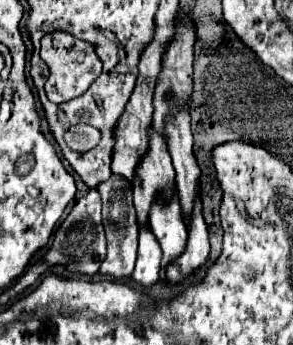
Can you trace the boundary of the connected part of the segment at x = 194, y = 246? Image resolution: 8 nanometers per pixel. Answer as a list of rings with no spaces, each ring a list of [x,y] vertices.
[[[197,195],[195,203],[193,203],[193,211],[189,215],[189,223],[187,223],[187,243],[185,243],[185,251],[171,259],[165,273],[169,283],[179,283],[185,279],[185,275],[189,275],[193,269],[197,269],[201,263],[205,263],[209,255],[209,239],[207,239],[207,225],[201,217],[201,199]]]

